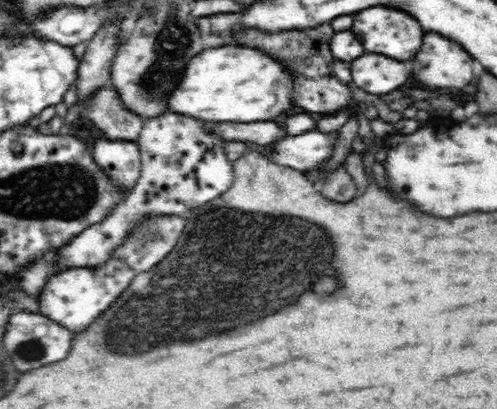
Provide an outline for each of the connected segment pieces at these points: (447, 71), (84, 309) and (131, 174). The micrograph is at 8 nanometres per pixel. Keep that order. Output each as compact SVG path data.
M424 34L422 46L414 52L414 58L412 58L412 74L416 74L416 82L424 84L430 90L462 89L476 78L474 66L472 66L473 59L471 54L466 52L457 42L452 42L440 34Z
M110 258L96 267L84 267L50 274L33 295L40 316L65 326L71 331L80 330L92 322L116 298L137 273L124 258Z
M98 140L90 152L96 166L106 175L114 193L125 194L141 175L138 144L118 140Z

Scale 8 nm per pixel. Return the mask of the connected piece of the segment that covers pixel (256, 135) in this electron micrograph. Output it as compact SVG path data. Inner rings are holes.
M283 120L264 122L216 122L210 121L212 132L222 134L226 141L252 142L262 146L280 142L288 134L286 124L280 126Z

